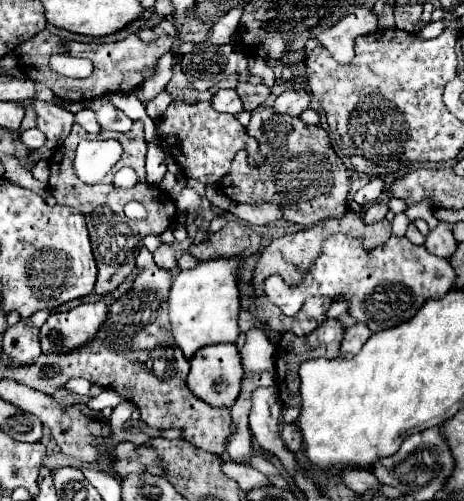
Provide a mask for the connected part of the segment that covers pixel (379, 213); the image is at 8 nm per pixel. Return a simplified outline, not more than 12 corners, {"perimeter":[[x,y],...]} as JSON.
{"perimeter":[[373,203],[365,209],[363,221],[381,221],[387,213],[385,203]]}

